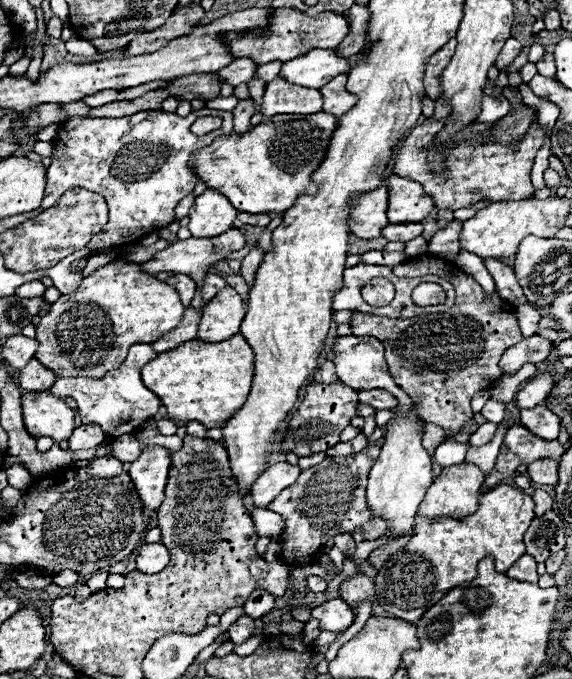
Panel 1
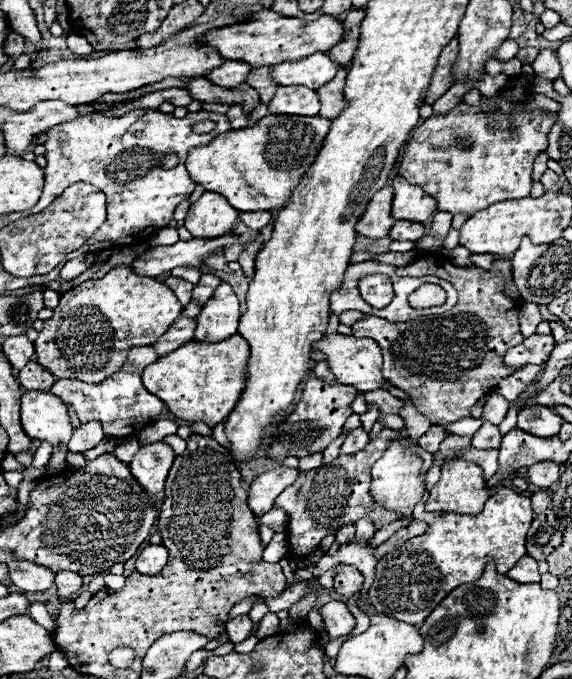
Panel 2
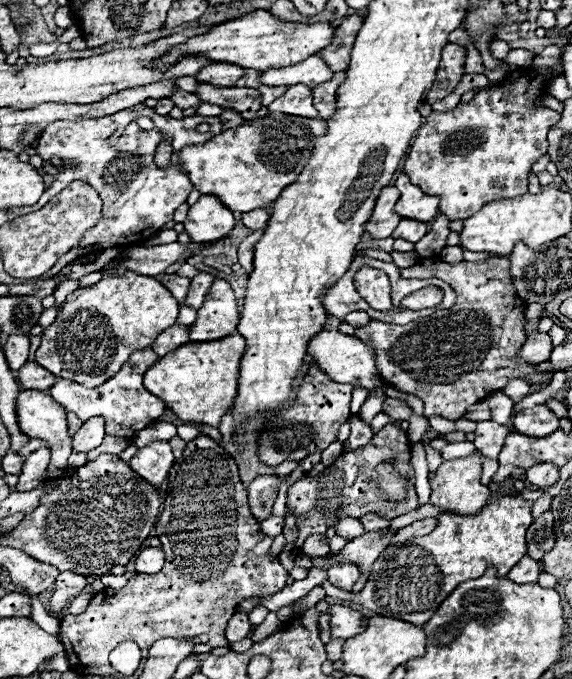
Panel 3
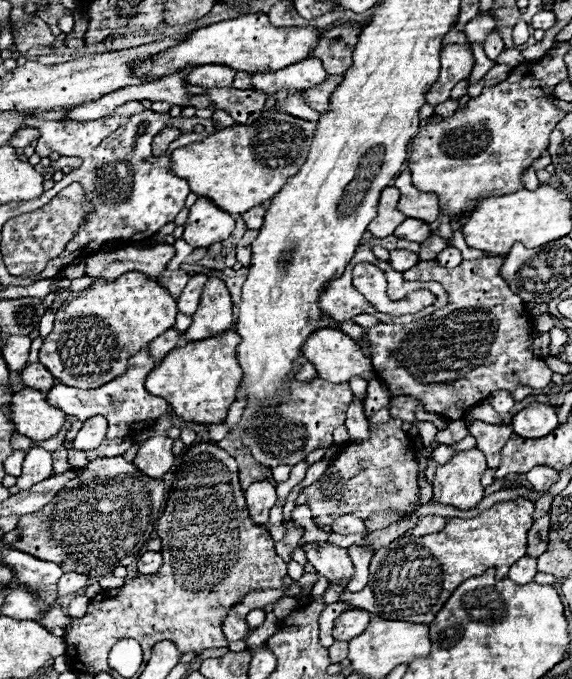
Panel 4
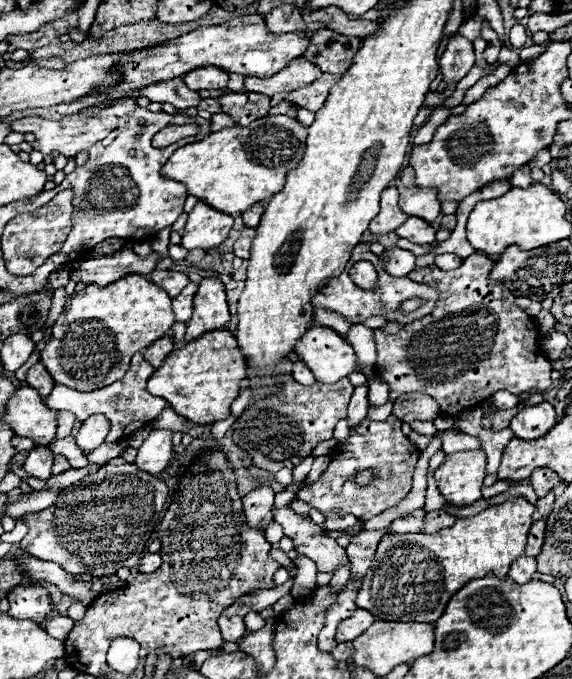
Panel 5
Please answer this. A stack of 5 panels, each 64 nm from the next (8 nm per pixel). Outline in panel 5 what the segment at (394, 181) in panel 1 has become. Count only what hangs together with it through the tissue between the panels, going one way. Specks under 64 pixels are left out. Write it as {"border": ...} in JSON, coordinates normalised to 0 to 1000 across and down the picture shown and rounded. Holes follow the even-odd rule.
{"border":[[[703,250],[689,271],[699,283],[699,306],[713,318],[727,318],[727,321],[738,321],[745,327],[759,327],[769,318],[769,297],[766,297],[762,280],[731,277],[724,271],[720,250]]]}

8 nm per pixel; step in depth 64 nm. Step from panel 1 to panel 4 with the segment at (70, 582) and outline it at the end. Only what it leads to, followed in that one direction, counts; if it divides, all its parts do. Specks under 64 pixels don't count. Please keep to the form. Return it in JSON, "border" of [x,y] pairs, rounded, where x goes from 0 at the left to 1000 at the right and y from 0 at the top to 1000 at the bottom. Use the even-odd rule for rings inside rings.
{"border":[[[112,842],[101,854],[101,881],[94,884],[94,890],[101,890],[112,878],[119,875],[133,875],[136,869],[154,863],[154,848],[147,845],[129,845],[129,842]]]}

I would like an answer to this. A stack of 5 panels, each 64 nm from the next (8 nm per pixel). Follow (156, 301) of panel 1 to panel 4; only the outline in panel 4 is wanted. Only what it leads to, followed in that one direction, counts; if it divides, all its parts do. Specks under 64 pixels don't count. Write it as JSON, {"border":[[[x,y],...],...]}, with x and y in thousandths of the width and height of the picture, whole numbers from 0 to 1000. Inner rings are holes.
{"border":[[[220,401],[196,415],[168,412],[157,424],[136,430],[136,436],[122,436],[98,459],[94,486],[77,498],[70,513],[70,536],[108,566],[171,571],[217,551],[224,527],[301,483],[308,462],[308,442],[245,401]]]}

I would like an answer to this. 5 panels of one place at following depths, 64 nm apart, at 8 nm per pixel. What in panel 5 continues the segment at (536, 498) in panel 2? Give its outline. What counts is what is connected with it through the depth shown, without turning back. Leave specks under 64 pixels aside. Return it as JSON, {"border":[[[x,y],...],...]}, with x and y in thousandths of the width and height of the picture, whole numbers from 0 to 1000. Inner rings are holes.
{"border":[[[958,725],[951,733],[944,733],[941,739],[937,739],[937,751],[934,751],[934,766],[944,766],[944,763],[951,763],[951,760],[958,760],[962,754],[965,754],[965,742],[969,742],[969,728],[965,725]]]}

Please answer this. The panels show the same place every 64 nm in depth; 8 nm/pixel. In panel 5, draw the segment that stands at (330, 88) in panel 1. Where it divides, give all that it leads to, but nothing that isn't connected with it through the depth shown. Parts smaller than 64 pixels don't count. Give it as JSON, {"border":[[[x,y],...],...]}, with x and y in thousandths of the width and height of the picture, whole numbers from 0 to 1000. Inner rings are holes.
{"border":[[[566,109],[559,118],[545,121],[538,130],[524,130],[524,133],[517,133],[517,135],[493,138],[493,141],[476,141],[472,144],[472,155],[479,158],[486,150],[503,147],[503,150],[510,150],[510,153],[524,153],[524,156],[538,159],[542,165],[556,165],[556,162],[566,156],[577,130],[580,130],[594,115],[598,115],[598,112]]]}

